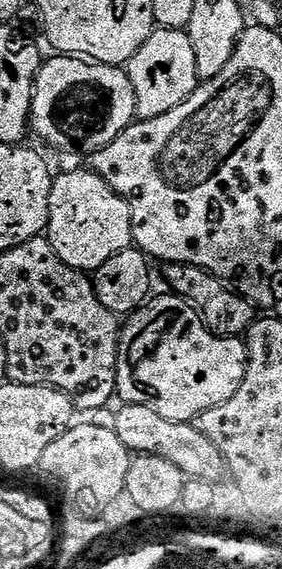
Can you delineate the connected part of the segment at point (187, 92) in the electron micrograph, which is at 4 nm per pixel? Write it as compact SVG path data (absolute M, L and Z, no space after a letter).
M154 28L147 43L129 60L127 72L137 92L137 117L150 121L179 107L197 90L197 46L186 30Z

